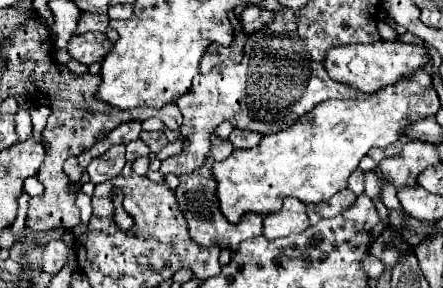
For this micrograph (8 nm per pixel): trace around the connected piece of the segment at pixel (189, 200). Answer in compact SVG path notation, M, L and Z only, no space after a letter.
M212 136L212 152L210 152L210 158L206 160L204 168L194 172L194 174L188 174L188 176L180 176L180 186L176 190L176 198L178 198L178 204L180 204L180 210L184 212L186 220L188 220L188 226L190 226L190 238L194 238L196 244L202 244L202 246L218 246L222 250L230 250L230 252L236 252L238 250L238 244L244 242L244 240L250 240L250 238L256 238L256 236L262 236L262 216L258 214L248 214L244 216L244 220L236 226L228 224L226 218L222 216L220 208L218 208L218 198L216 198L216 182L212 178L212 164L214 160L224 160L226 156L230 156L232 152L232 144L226 142L226 140L220 140L216 136Z

